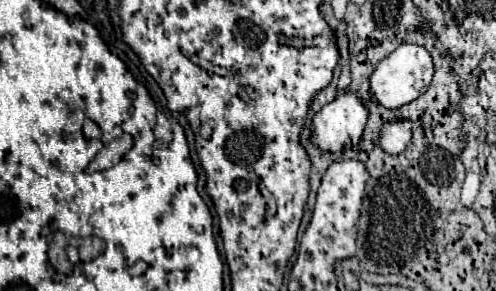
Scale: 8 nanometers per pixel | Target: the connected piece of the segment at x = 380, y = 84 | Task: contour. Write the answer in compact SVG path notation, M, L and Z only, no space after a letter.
M400 44L390 56L380 60L374 68L374 72L368 76L368 86L370 86L370 98L384 108L396 110L412 100L416 100L420 94L426 92L430 80L434 74L434 64L432 56L416 44Z

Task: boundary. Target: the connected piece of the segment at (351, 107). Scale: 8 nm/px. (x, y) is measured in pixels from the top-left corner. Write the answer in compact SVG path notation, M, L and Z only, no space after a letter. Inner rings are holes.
M340 94L330 104L322 106L312 118L312 142L320 152L340 152L348 146L358 146L368 120L368 110L356 94Z

